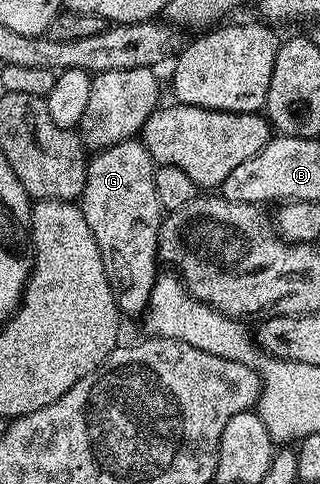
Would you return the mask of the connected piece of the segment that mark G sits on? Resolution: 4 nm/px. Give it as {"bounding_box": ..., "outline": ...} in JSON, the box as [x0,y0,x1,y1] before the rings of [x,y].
{"bounding_box":[79,138,163,314],"outline":[[[137,138],[124,140],[110,148],[102,148],[94,156],[97,157],[89,160],[85,189],[81,191],[79,207],[83,218],[87,218],[87,226],[91,226],[91,234],[95,234],[95,242],[99,242],[113,295],[117,298],[117,307],[125,314],[141,314],[149,306],[151,292],[159,275],[157,235],[161,229],[163,209],[159,194],[155,194],[155,165],[151,154]]]}

